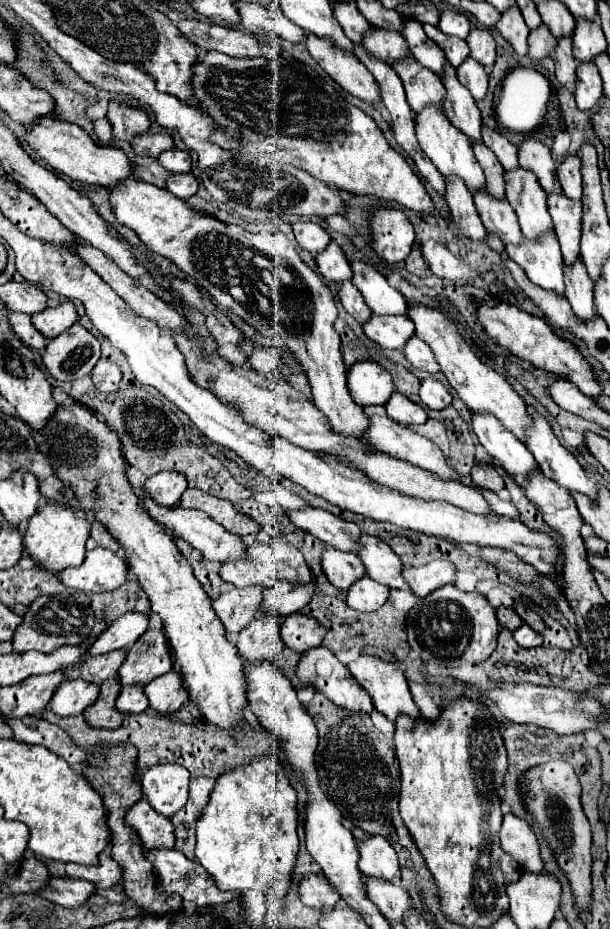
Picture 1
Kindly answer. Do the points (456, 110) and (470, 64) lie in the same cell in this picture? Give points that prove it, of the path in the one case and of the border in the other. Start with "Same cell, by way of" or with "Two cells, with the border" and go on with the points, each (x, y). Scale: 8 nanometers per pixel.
Two cells, with the border (456, 68), (458, 80), (470, 91), (470, 94), (473, 96), (473, 99), (475, 99), (475, 101), (477, 102)

